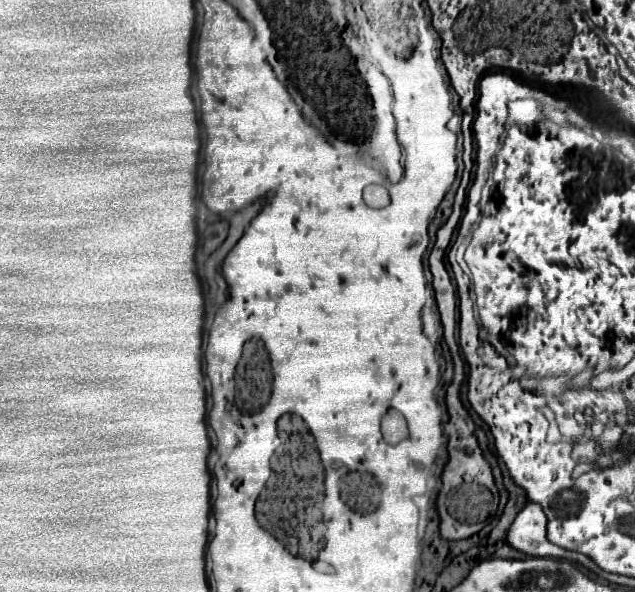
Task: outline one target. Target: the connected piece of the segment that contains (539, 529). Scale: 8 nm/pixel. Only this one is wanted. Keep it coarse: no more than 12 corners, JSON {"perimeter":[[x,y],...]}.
{"perimeter":[[526,504],[506,542],[526,556],[572,560],[596,576],[590,558],[548,542],[540,506]]}

